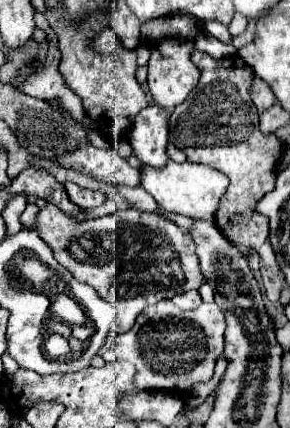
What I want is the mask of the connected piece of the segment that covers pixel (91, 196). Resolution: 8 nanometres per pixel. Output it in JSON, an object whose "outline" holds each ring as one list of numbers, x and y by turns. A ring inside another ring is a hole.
{"outline":[[71,181,65,183,65,191,69,195,69,199,79,207,79,209,95,209,99,205,103,205,107,201,107,195,101,191,91,191,85,187,79,187]]}

